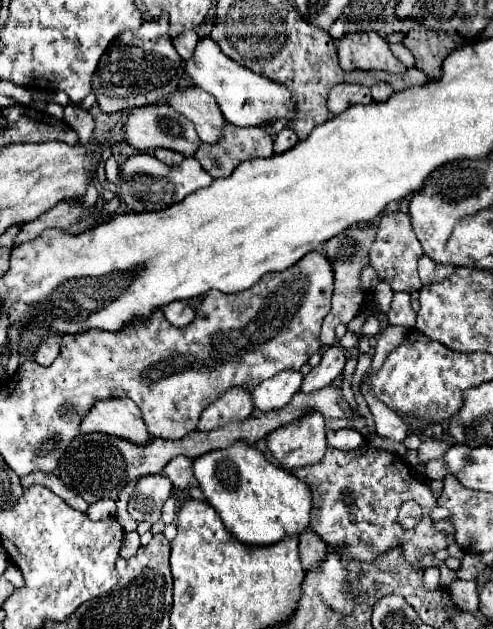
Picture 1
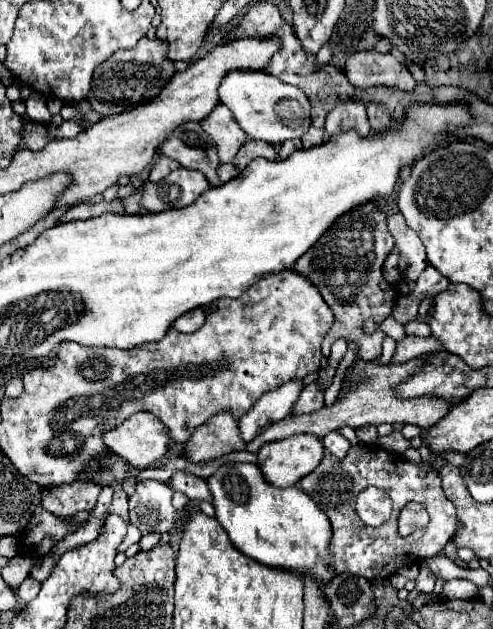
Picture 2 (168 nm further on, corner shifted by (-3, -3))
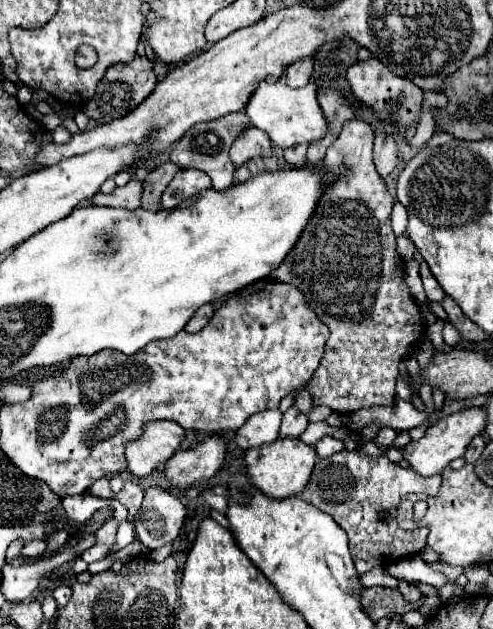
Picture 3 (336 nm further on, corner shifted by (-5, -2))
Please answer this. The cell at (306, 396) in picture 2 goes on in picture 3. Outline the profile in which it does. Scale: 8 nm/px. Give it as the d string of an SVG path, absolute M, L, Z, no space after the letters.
M289 407L287 413L283 413L283 421L281 421L281 429L279 429L279 437L299 437L305 427L307 427L307 417L303 413L299 413L297 409Z

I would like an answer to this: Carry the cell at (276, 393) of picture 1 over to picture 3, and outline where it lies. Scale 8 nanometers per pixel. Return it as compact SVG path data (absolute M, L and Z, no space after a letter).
M269 409L253 415L237 433L235 433L235 443L247 451L253 447L261 447L265 443L273 443L279 435L279 425L281 425L281 411L279 409Z

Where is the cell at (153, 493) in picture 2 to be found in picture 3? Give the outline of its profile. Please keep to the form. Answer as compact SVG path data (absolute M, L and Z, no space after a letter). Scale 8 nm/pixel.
M163 487L145 489L143 505L135 519L139 541L149 551L173 543L183 527L185 507L179 497L165 491Z

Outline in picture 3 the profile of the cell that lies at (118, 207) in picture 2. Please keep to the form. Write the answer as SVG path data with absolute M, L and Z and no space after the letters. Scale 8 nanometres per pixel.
M131 179L125 187L117 187L113 193L103 195L97 193L91 203L95 205L109 205L109 207L125 207L125 209L137 209L141 207L141 195L143 195L143 181Z

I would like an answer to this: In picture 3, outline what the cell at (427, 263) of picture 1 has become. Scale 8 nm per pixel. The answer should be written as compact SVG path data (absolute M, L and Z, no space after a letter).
M421 263L421 279L423 279L423 287L425 287L425 293L427 293L427 299L441 303L441 299L445 297L445 291L441 289L441 285L437 283L437 279L429 271L427 263Z

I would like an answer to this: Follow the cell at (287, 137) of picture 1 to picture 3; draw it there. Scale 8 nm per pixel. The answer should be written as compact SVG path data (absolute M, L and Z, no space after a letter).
M297 145L297 147L285 149L283 157L291 167L305 167L305 153L307 153L307 147L305 145Z

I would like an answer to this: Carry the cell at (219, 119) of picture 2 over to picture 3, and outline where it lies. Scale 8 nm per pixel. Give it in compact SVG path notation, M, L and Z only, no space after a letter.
M247 127L247 131L243 131L231 147L231 159L237 167L245 165L255 157L271 157L271 155L273 149L269 137L255 127Z

